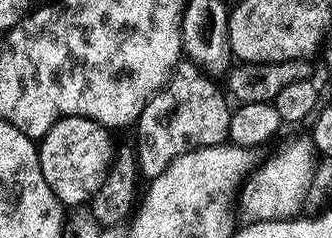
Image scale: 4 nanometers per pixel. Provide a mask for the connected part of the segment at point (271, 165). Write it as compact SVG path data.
M313 136L298 137L290 141L279 153L274 153L262 166L255 168L245 178L240 189L240 209L255 221L281 221L299 216L302 204L314 185L314 157L316 150Z

